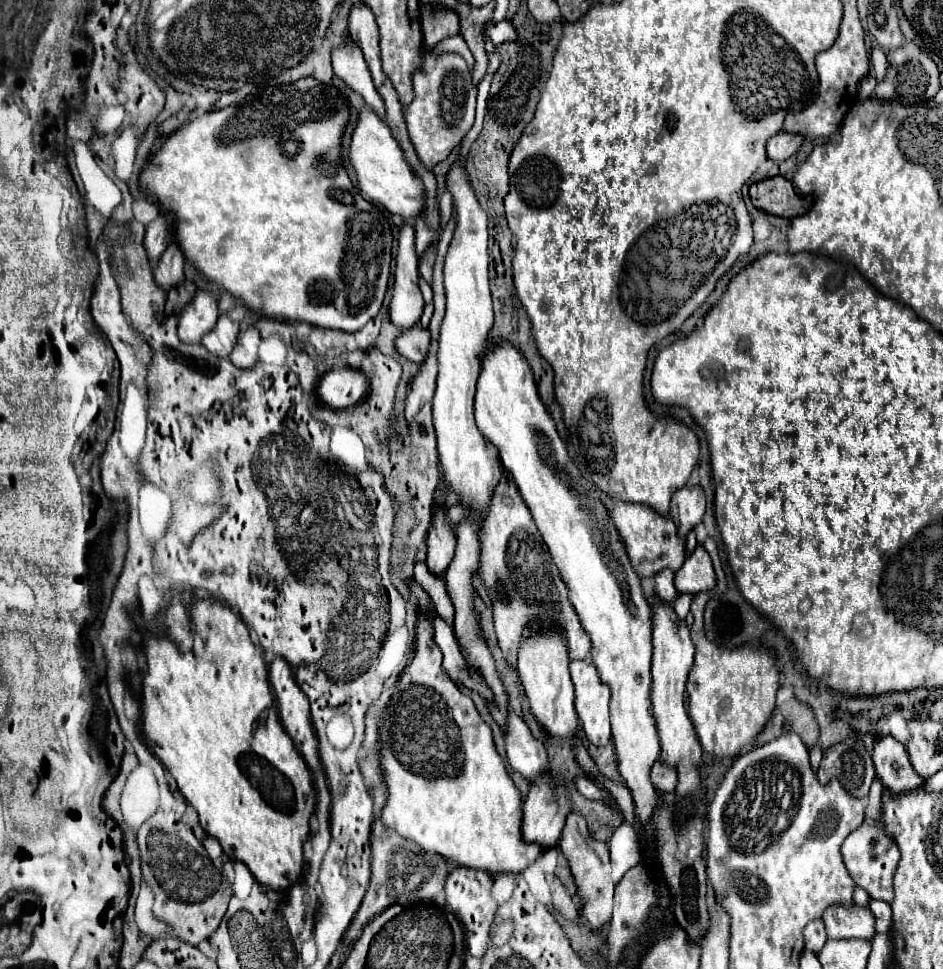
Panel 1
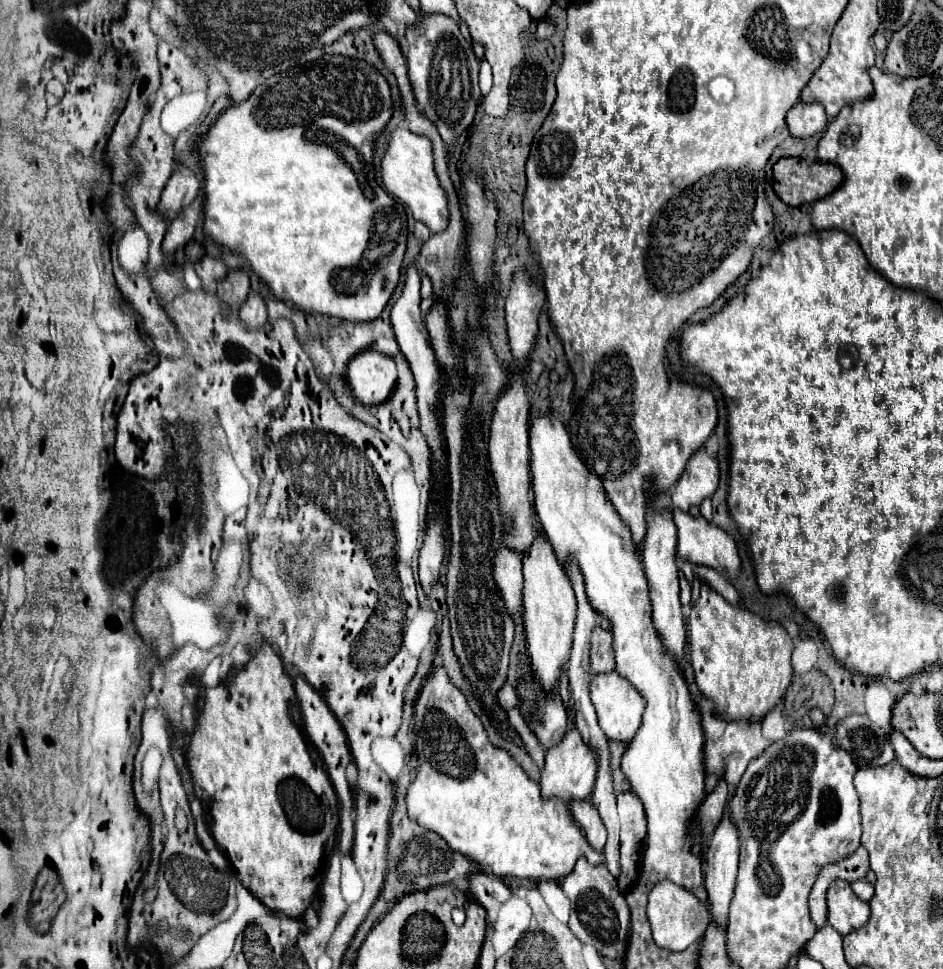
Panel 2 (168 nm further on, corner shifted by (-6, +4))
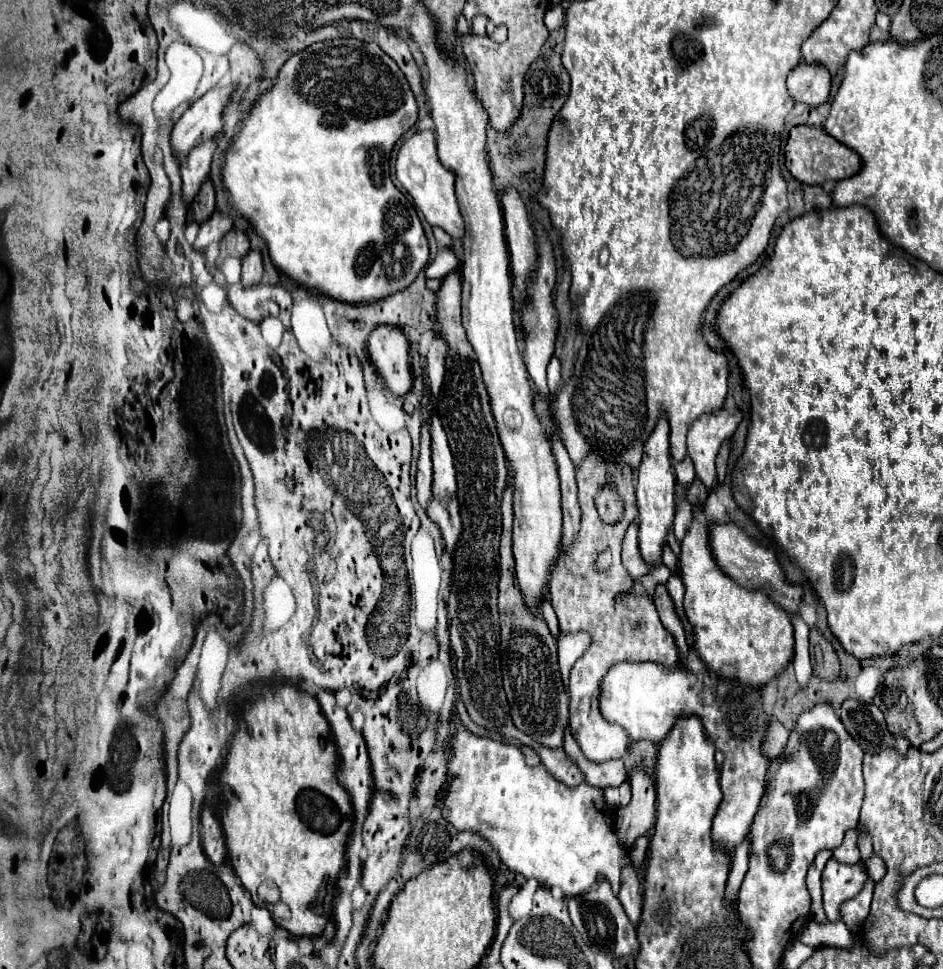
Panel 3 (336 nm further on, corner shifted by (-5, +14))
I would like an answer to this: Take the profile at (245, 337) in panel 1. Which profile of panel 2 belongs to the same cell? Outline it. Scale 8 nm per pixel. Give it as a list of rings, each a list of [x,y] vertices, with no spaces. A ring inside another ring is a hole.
[[[250,290],[248,298],[244,300],[244,304],[240,306],[240,320],[246,328],[250,330],[256,330],[256,328],[262,328],[268,320],[268,314],[266,314],[266,304],[262,300],[262,296],[254,290]]]

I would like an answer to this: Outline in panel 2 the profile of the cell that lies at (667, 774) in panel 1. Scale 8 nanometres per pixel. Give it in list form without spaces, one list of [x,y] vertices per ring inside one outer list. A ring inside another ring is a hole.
[[[754,718],[748,720],[740,720],[740,722],[728,722],[726,732],[722,734],[720,740],[708,740],[706,748],[704,748],[704,756],[706,756],[706,768],[708,768],[708,776],[710,774],[718,774],[728,778],[728,786],[732,790],[732,786],[736,786],[744,774],[744,770],[748,768],[748,764],[758,758],[760,754],[764,754],[764,750],[770,746],[772,742],[768,742],[762,734],[760,734],[760,722]]]

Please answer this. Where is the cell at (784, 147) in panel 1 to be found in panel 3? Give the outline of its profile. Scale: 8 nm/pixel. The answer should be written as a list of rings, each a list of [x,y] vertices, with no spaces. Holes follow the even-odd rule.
[[[803,62],[787,78],[787,88],[797,104],[807,104],[817,108],[829,98],[831,76],[825,68],[809,66]]]

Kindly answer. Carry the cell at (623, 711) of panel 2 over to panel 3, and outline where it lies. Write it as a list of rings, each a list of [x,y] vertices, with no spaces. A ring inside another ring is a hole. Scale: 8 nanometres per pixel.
[[[655,662],[615,664],[601,680],[599,710],[607,722],[619,724],[633,740],[651,742],[663,740],[679,714],[697,714],[703,720],[707,736],[715,740],[715,746],[725,754],[719,778],[723,800],[713,818],[713,844],[715,848],[731,854],[743,842],[763,796],[767,758],[759,752],[759,744],[763,740],[769,714],[765,714],[759,704],[761,690],[709,676],[713,674],[707,670],[699,674],[681,666],[665,670]]]

